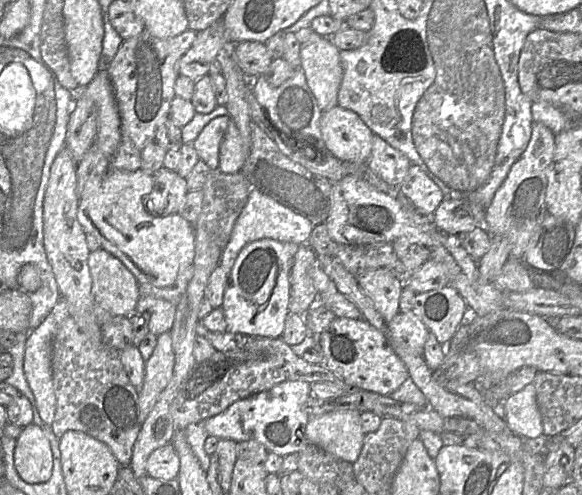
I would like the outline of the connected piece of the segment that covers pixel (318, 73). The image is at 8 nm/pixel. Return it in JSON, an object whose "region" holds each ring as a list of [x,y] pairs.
{"region":[[[316,32],[310,39],[301,43],[300,68],[304,72],[307,84],[322,112],[338,105],[338,91],[343,78],[343,67],[340,61],[340,50],[331,42],[330,37],[323,37]]]}

